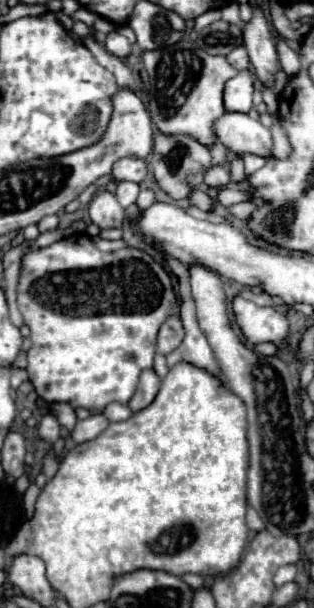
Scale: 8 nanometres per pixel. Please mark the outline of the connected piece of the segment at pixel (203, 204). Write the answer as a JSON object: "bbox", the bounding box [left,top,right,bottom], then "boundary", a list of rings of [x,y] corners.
{"bbox":[189,191,215,211],"boundary":[[[193,191],[193,193],[189,195],[189,201],[191,201],[191,205],[195,205],[195,207],[201,209],[201,211],[211,211],[213,205],[215,205],[215,199],[213,199],[211,195],[203,193],[203,191]]]}

